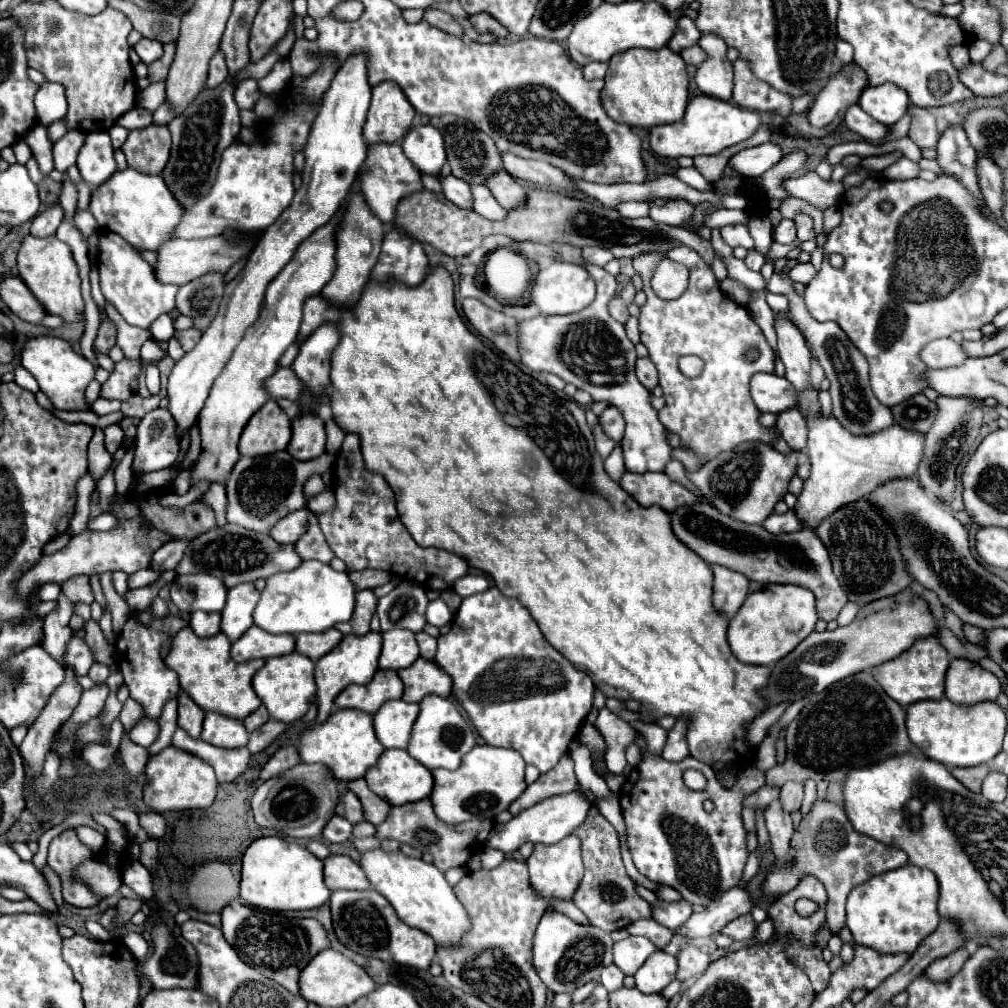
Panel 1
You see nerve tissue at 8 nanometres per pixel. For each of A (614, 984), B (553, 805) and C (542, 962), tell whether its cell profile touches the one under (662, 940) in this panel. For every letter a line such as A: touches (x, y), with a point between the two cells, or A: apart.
A: apart
B: touches (583, 820)
C: touches (599, 927)

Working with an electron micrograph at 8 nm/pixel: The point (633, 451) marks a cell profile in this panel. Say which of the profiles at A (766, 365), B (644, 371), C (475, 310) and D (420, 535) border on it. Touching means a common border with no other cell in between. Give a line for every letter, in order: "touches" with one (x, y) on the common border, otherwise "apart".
A: touches (662, 421)
B: touches (637, 377)
C: touches (518, 346)
D: touches (527, 370)

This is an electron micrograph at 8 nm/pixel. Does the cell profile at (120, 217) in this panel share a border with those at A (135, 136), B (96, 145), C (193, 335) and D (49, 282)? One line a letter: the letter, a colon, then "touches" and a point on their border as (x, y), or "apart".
A: touches (143, 173)
B: touches (105, 182)
C: apart
D: apart

